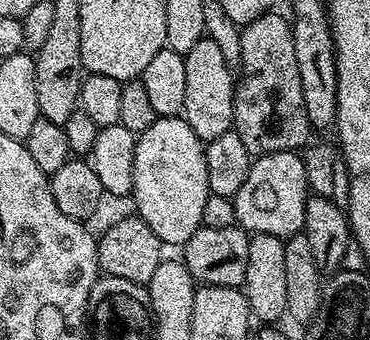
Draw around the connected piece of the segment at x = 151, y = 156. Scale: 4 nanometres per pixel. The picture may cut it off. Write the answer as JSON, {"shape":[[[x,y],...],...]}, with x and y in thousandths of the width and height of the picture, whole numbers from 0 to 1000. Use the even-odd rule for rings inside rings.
{"shape":[[[427,341],[408,376],[370,397],[365,541],[354,574],[354,591],[370,603],[368,638],[386,644],[449,726],[489,729],[543,668],[549,609],[565,576],[559,471],[543,406],[516,388],[497,344]]]}

